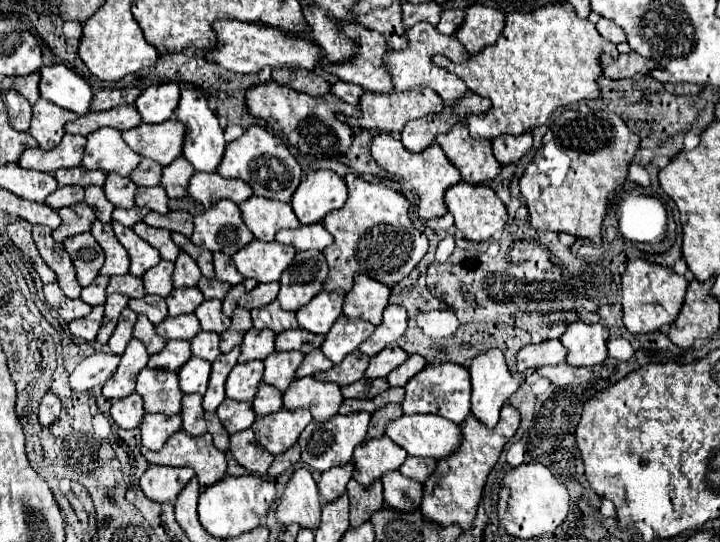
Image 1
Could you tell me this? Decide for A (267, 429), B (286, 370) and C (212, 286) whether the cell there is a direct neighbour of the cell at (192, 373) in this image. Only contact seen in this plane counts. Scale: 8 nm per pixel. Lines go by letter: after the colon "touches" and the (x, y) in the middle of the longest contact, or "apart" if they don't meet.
A: apart
B: apart
C: apart

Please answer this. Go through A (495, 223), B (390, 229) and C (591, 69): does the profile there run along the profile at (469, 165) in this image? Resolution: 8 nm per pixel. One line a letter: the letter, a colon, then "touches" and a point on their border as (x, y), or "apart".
A: touches (475, 184)
B: apart
C: touches (474, 136)

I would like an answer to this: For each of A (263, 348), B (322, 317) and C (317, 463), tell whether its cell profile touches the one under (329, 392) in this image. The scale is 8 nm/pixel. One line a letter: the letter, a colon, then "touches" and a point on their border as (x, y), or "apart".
A: apart
B: apart
C: touches (326, 421)

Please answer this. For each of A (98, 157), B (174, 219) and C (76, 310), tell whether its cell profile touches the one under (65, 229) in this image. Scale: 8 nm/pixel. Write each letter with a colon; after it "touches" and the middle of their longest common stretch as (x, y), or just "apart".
A: apart
B: apart
C: apart

